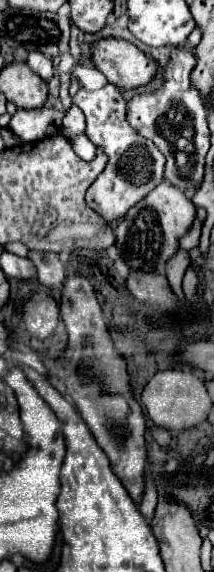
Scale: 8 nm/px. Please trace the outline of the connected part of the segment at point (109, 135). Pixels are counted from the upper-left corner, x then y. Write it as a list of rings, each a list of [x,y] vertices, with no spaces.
[[[107,83],[97,91],[79,89],[73,97],[73,103],[85,113],[85,135],[89,137],[89,141],[103,153],[107,153],[107,165],[103,173],[87,189],[85,201],[95,213],[99,213],[105,219],[105,223],[115,223],[117,219],[123,219],[131,207],[143,201],[163,181],[163,153],[155,147],[151,139],[137,135],[135,129],[129,125],[127,101],[115,85]]]

